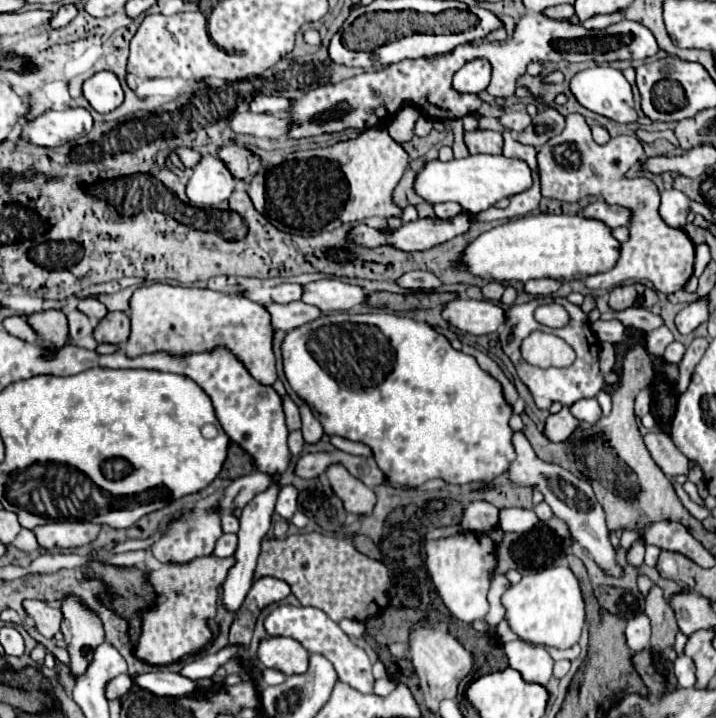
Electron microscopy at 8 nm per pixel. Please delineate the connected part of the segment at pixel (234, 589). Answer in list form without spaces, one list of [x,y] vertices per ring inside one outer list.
[[[274,483],[272,487],[268,487],[264,493],[258,493],[258,495],[242,509],[242,515],[240,515],[240,531],[236,533],[236,535],[238,535],[238,547],[236,547],[236,553],[234,553],[236,563],[234,563],[232,569],[228,571],[226,581],[224,581],[224,585],[222,585],[222,603],[224,603],[224,607],[226,607],[230,613],[236,613],[236,611],[240,609],[240,605],[244,603],[246,593],[248,593],[250,587],[252,587],[254,569],[256,569],[256,561],[258,561],[258,555],[260,555],[260,543],[262,543],[262,539],[266,537],[266,533],[268,533],[268,529],[270,529],[270,525],[272,525],[272,513],[274,513],[276,497],[278,497],[278,483]]]

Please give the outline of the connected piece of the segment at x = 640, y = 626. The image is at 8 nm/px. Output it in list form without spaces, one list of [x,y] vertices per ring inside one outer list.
[[[638,613],[638,615],[628,619],[628,623],[626,623],[626,639],[628,639],[628,647],[634,653],[638,653],[638,651],[650,646],[650,638],[651,625],[646,613]]]

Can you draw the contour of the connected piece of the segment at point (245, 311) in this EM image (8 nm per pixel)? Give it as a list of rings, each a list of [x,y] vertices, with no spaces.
[[[154,283],[138,287],[130,297],[132,333],[124,345],[128,357],[164,351],[168,355],[206,353],[216,347],[228,349],[260,385],[274,385],[276,367],[272,353],[272,325],[268,311],[248,297],[208,289],[174,287]]]

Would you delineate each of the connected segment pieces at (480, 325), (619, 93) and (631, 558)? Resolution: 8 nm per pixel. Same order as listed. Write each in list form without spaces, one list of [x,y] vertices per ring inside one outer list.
[[[454,299],[442,307],[442,319],[464,333],[488,335],[504,323],[504,309],[492,301]]]
[[[590,67],[584,69],[580,73],[576,73],[570,79],[570,91],[572,95],[578,99],[578,103],[594,113],[600,113],[608,119],[614,119],[618,123],[634,123],[638,119],[636,111],[634,111],[634,101],[632,101],[632,89],[630,83],[626,81],[626,77],[622,75],[620,69],[612,69],[612,67]]]
[[[638,539],[630,549],[628,549],[628,563],[632,565],[632,567],[642,567],[642,563],[644,563],[644,541],[642,539]]]

